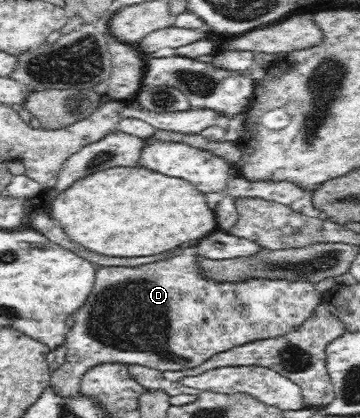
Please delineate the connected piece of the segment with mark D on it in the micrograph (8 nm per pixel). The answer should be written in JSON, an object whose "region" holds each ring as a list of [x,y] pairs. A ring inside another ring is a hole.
{"region":[[[180,254],[168,260],[161,260],[137,267],[108,266],[96,272],[96,284],[80,310],[74,313],[74,324],[67,330],[65,365],[52,375],[52,385],[58,394],[65,397],[79,393],[79,386],[85,374],[96,365],[120,362],[124,365],[148,366],[164,372],[188,370],[204,364],[215,354],[256,340],[274,338],[294,330],[322,298],[310,281],[287,281],[253,278],[241,283],[218,283],[200,271],[200,256]],[[148,354],[166,355],[174,360],[144,360]]]}

